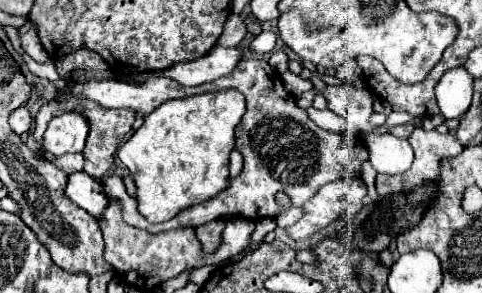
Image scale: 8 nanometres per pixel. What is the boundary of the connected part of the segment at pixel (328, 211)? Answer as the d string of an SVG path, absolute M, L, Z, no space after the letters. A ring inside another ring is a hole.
M361 163L358 176L344 176L338 178L336 182L322 186L318 196L314 196L314 200L304 204L306 210L304 216L294 226L288 228L288 234L294 240L308 238L310 234L322 230L342 212L354 216L362 208L366 196L366 184L361 178Z

